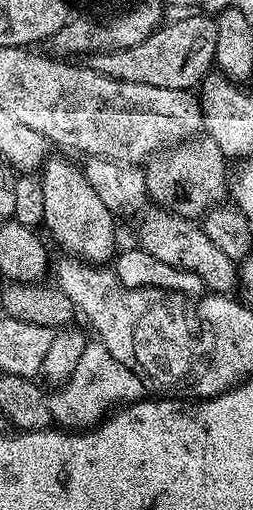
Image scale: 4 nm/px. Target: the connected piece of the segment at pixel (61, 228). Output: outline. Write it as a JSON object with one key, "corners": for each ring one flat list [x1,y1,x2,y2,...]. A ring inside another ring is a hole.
{"corners":[[51,158,43,165,38,179,41,182,41,194,45,194,45,218,42,227,51,231,52,238,67,251,64,253,68,257,96,266,106,265,117,252,117,247,115,248,115,220,117,221,117,216,116,213,110,212,105,206,105,202,101,202,101,194,97,194,97,190,93,190,93,186,89,186,82,167,78,163,75,165,70,164,67,160]]}

